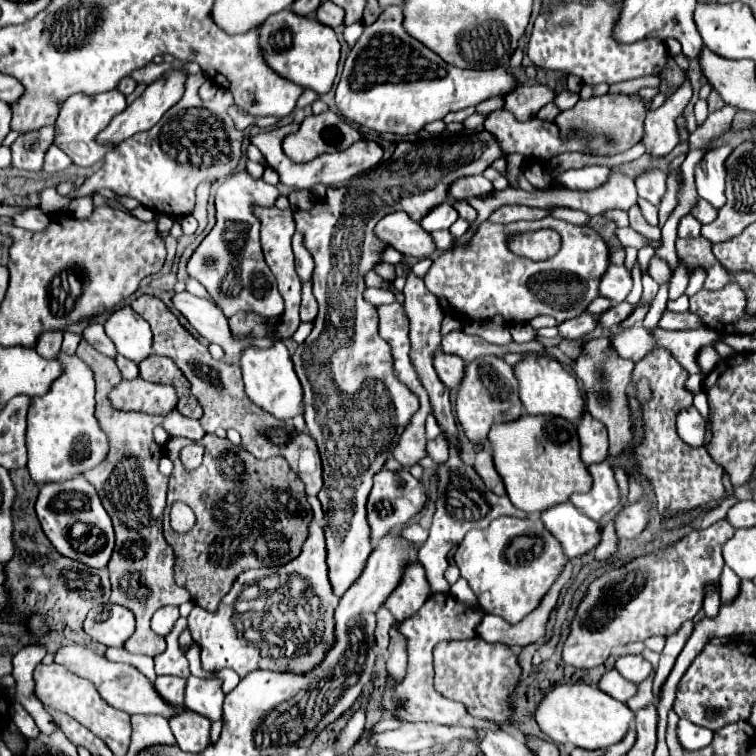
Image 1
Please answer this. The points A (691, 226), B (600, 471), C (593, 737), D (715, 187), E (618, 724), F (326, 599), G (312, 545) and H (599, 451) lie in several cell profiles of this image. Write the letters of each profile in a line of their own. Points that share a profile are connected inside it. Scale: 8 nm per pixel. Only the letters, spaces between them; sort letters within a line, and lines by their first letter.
A
B
C E
D
F G
H

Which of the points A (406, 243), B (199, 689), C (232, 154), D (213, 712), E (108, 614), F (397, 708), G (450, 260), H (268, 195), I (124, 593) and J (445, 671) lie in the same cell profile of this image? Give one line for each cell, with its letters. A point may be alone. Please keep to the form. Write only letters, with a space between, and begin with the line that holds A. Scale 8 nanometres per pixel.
A
B D
C
E
F
G
H
I
J

